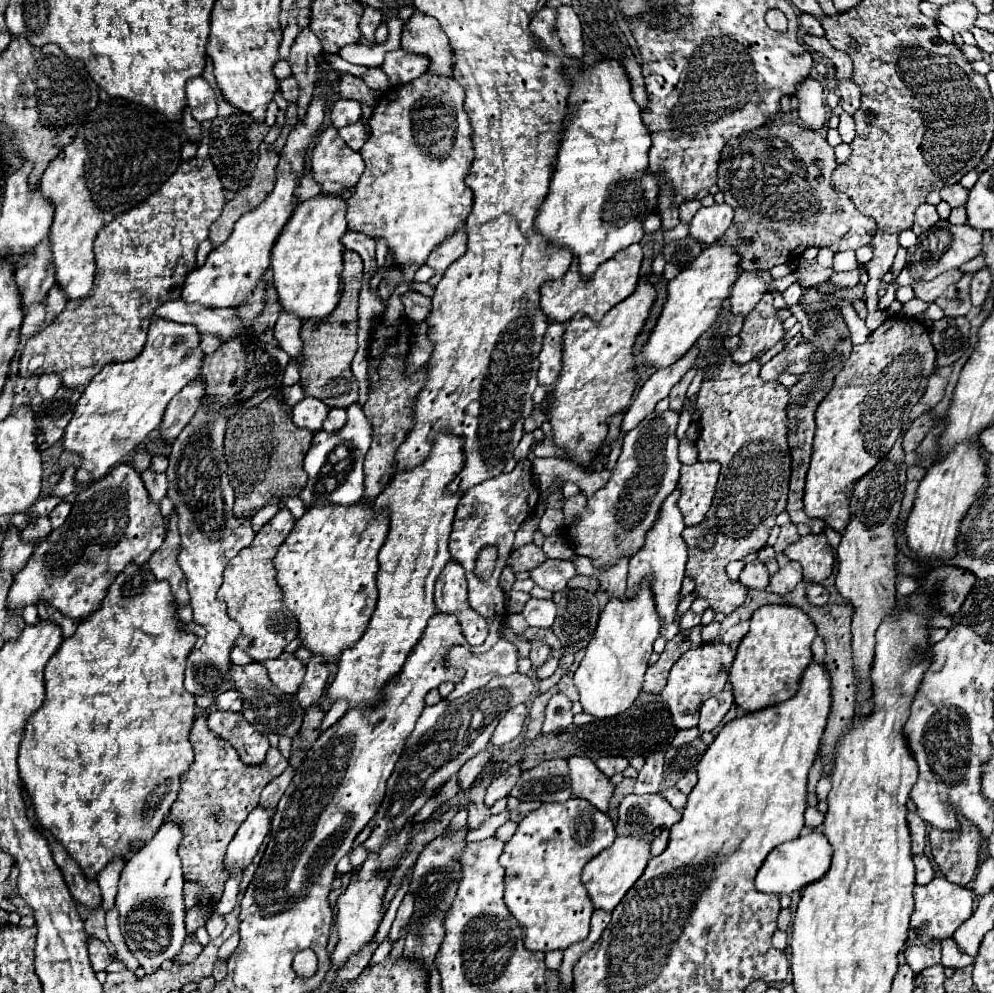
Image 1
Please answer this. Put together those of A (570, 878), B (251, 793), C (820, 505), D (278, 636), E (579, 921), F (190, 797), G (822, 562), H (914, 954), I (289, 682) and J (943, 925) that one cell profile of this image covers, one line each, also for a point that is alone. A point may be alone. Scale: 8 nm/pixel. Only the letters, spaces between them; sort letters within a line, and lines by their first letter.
A E
B F
C
D
G
H
I
J

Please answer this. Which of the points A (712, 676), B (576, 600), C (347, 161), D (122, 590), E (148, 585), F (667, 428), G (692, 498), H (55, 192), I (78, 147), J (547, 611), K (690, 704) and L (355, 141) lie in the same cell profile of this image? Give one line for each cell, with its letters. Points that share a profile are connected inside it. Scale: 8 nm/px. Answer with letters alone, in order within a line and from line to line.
A K
B
C
D E
F
G
H I
J
L

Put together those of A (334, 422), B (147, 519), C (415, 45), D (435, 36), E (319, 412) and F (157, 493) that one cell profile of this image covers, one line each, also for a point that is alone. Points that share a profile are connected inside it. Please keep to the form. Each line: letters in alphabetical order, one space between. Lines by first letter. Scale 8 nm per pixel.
A
B
C D
E
F

